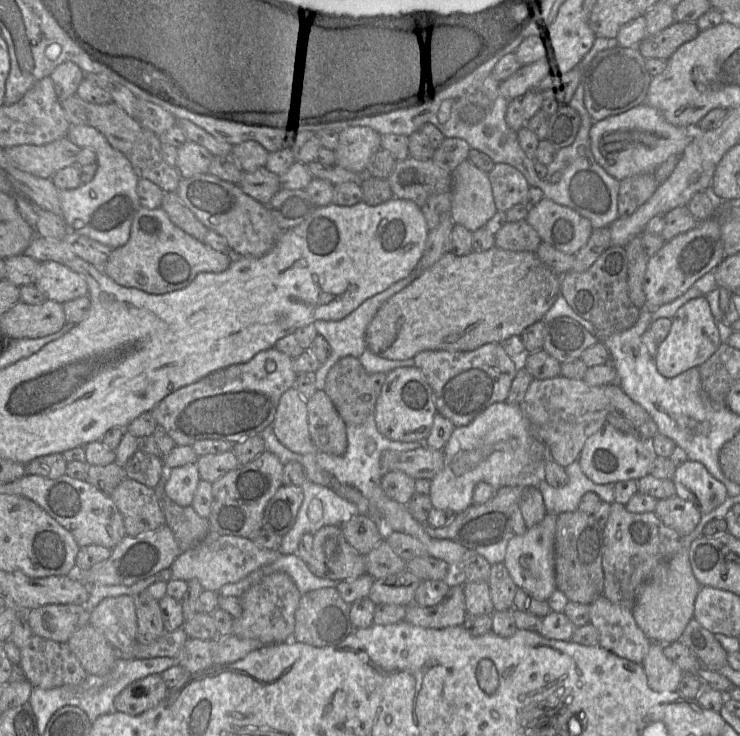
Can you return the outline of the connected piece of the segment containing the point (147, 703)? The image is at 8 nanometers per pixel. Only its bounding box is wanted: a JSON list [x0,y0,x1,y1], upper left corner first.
[113,674,169,715]

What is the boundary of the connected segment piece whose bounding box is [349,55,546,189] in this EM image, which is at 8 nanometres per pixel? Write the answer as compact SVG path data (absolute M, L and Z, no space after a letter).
M496 55L487 63L473 71L470 75L461 81L450 85L436 94L421 100L415 105L399 109L396 111L388 112L374 117L367 117L362 119L355 119L349 123L349 127L369 127L380 135L395 134L409 136L427 124L431 123L436 126L446 138L459 138L467 142L471 149L478 150L491 158L494 164L504 163L508 164L518 171L520 171L529 186L541 188L541 185L546 185L546 180L538 177L534 168L534 159L528 157L521 149L516 132L508 127L505 121L505 114L507 109L508 100L499 93L499 81L493 75L492 70L500 59Z

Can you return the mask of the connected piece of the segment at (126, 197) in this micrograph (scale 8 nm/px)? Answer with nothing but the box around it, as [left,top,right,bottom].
[59,125,141,249]

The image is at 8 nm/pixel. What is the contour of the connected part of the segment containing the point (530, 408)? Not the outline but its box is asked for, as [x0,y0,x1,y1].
[519,376,659,468]

